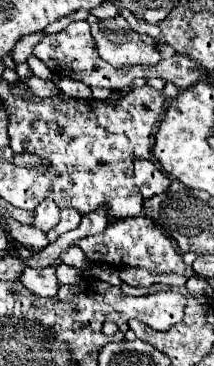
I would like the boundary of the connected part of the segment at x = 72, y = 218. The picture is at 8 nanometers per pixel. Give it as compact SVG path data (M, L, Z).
M64 208L64 210L60 212L60 222L58 222L58 226L54 226L54 228L48 232L48 240L54 242L54 240L56 240L58 236L62 236L64 232L78 228L80 218L82 218L82 216L80 216L78 210L74 210L74 208Z

